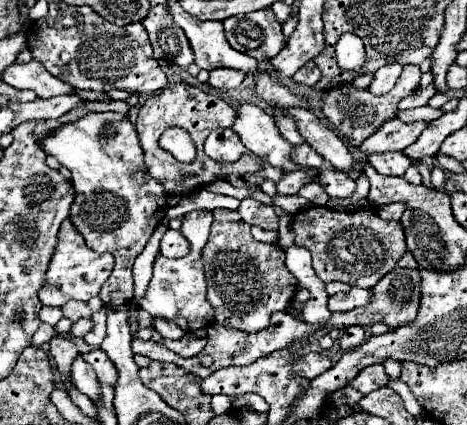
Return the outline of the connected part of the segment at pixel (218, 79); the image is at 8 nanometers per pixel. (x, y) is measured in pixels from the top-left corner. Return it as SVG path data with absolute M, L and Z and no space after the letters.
M218 68L218 70L212 70L212 72L210 72L208 84L210 84L212 88L228 90L228 88L236 88L242 80L244 80L242 72L234 72L234 70L228 70L228 68Z

